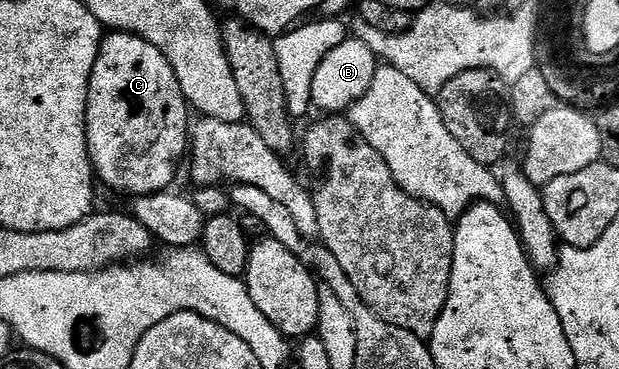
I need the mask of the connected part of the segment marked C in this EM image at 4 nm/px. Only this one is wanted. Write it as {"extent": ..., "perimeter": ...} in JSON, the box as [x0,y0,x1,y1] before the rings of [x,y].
{"extent":[85,32,191,198],"perimeter":[[[109,32],[102,37],[99,56],[91,72],[91,84],[87,92],[85,131],[89,141],[89,159],[93,162],[96,177],[101,178],[113,190],[142,198],[170,189],[177,165],[186,157],[191,146],[191,107],[185,101],[179,80],[163,52],[155,44],[147,44],[137,34]]]}

